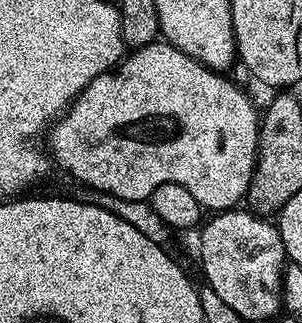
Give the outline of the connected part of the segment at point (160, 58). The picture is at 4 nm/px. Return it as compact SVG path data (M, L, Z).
M155 42L153 44L145 44L142 48L135 48L117 66L97 76L69 105L68 111L57 121L59 124L56 125L57 123L55 123L49 129L49 132L51 131L51 153L49 152L49 155L57 167L59 164L60 167L67 168L78 179L77 183L79 185L92 188L96 192L107 192L116 198L149 201L150 195L160 186L175 184L176 186L184 186L184 190L188 190L188 194L192 194L192 198L196 198L198 205L211 213L217 214L237 209L241 205L238 203L243 203L246 200L246 191L250 188L250 177L258 154L260 112L259 109L254 109L253 102L232 81L225 80L222 76L225 75L221 71L207 68L196 58L184 54L180 49L173 48L171 44L165 42Z

